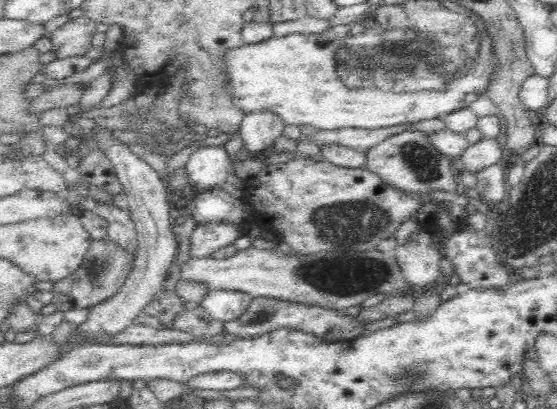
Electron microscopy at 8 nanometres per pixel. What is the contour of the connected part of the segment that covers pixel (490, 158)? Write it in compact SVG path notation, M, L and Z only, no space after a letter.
M482 138L477 143L469 145L461 154L465 172L478 173L484 168L501 162L502 143Z

